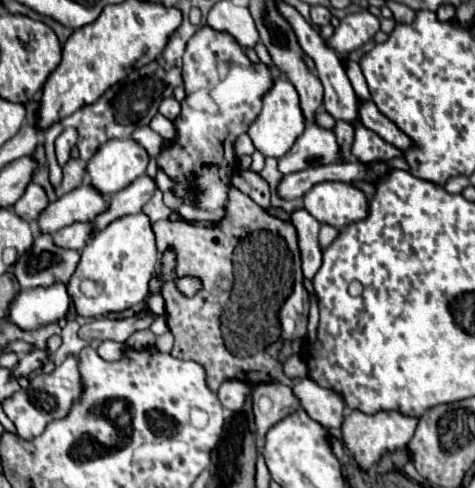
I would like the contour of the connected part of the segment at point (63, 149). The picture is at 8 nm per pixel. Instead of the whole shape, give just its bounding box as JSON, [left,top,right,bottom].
[55,127,77,165]

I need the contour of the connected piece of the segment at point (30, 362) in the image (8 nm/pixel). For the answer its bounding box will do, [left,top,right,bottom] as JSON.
[13,349,51,377]

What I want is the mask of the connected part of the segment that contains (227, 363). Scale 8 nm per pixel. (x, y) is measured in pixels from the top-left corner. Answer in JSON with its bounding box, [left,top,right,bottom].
[153,189,303,391]

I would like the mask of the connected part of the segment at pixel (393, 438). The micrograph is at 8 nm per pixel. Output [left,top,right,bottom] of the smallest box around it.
[341,411,417,471]

